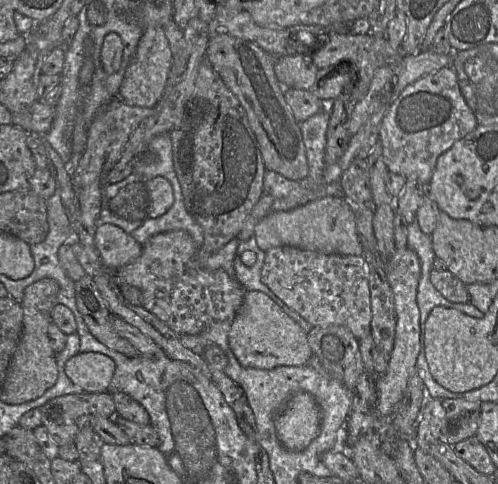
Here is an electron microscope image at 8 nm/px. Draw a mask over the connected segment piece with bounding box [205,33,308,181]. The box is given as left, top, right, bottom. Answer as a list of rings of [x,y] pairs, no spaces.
[[[229,34],[210,36],[205,60],[238,98],[256,136],[265,168],[289,180],[308,175],[307,156],[298,122],[284,98],[284,90],[274,72],[274,57],[257,44]]]

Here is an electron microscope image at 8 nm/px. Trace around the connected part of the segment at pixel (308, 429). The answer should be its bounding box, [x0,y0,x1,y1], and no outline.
[274,393,320,451]

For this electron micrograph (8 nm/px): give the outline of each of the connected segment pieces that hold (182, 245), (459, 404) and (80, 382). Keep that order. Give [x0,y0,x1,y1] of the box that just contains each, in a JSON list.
[[111,230,246,335],[441,399,481,447],[64,352,115,393]]

